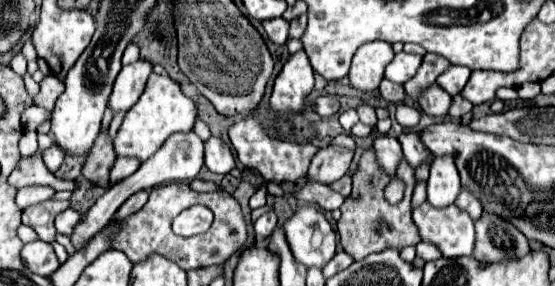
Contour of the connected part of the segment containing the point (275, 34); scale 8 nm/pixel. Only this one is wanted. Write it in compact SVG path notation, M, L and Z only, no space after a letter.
M284 18L266 20L266 22L262 22L262 24L264 24L264 30L266 30L268 38L270 38L276 46L286 44L286 40L288 40L288 22L286 22Z

